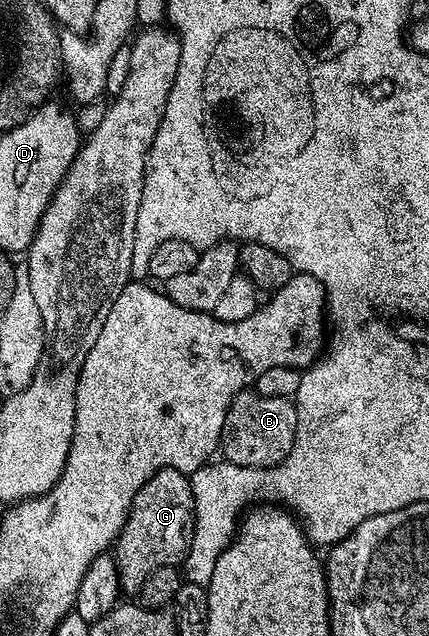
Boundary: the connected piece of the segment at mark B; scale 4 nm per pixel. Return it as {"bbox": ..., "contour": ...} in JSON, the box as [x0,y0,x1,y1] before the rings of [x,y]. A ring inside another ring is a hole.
{"bbox":[219,391,297,471],"contour":[[[254,391],[238,393],[225,415],[225,425],[221,427],[219,449],[224,461],[243,471],[264,471],[274,469],[286,462],[287,455],[295,446],[295,432],[297,431],[297,411],[294,400],[286,397],[262,397]]]}

